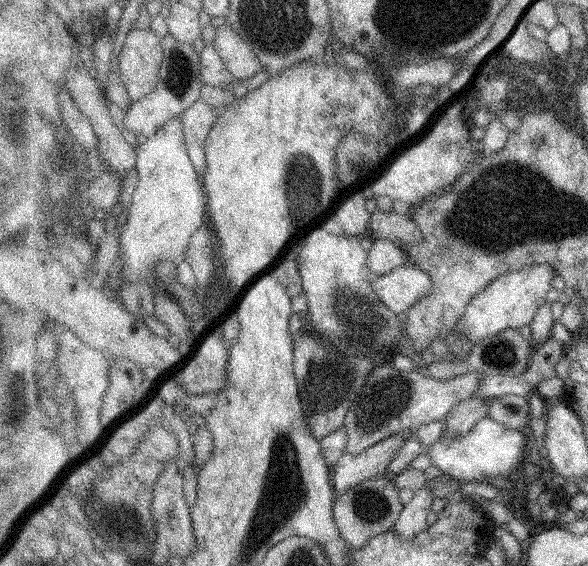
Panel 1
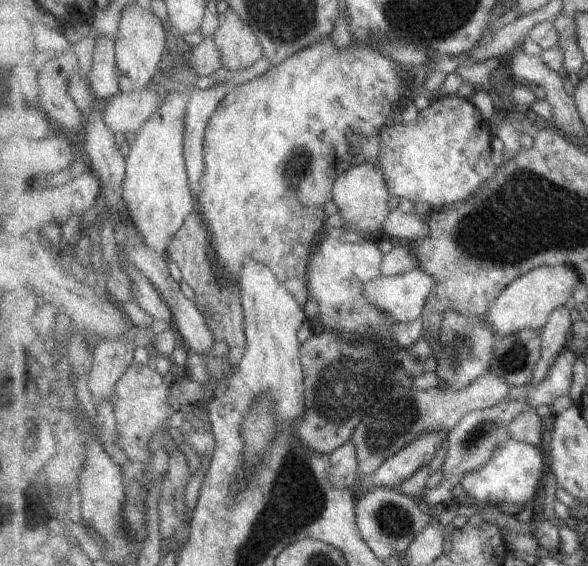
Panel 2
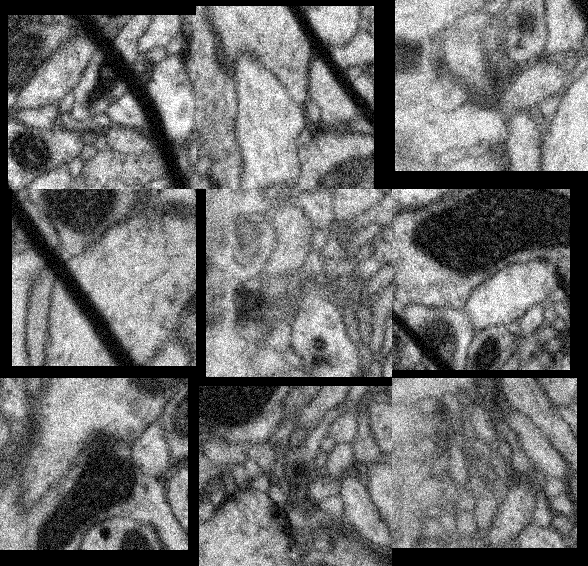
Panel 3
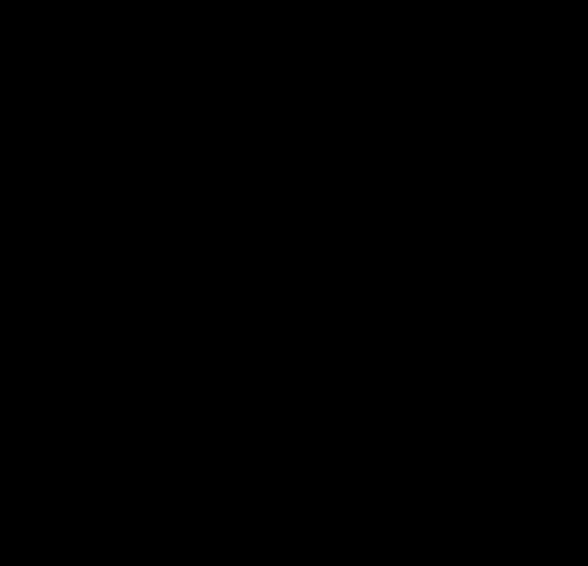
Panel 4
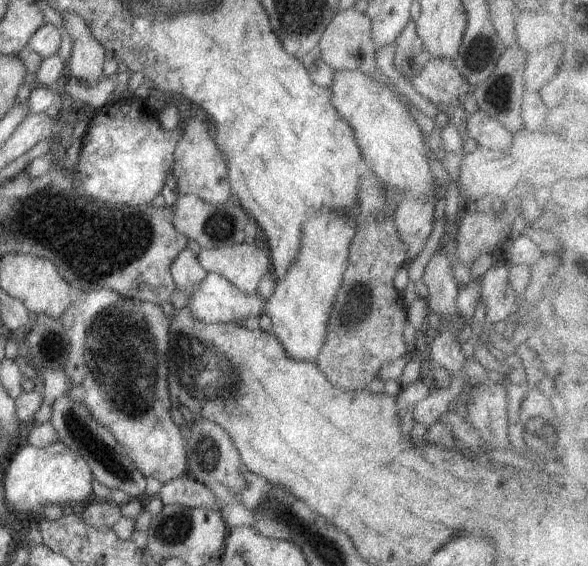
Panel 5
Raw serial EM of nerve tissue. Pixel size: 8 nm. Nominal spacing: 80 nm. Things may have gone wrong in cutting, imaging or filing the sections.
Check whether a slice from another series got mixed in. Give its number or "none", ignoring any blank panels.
none

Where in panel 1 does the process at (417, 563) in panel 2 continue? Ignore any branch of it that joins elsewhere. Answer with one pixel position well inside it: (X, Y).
(411, 522)

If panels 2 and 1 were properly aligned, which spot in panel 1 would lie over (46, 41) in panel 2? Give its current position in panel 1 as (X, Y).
(60, 45)

